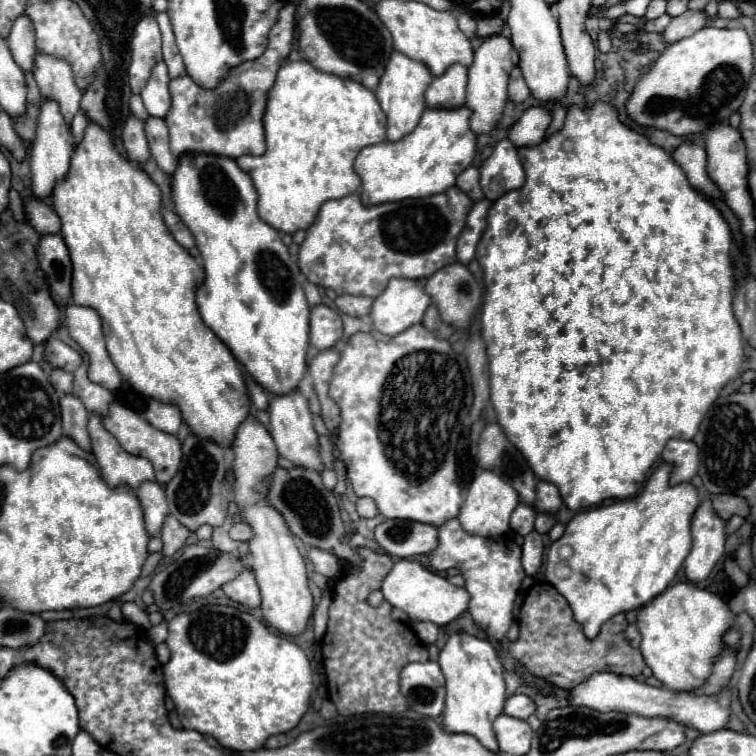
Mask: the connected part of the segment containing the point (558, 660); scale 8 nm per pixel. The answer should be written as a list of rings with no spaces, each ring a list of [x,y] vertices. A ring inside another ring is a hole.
[[[546,581],[534,583],[534,587],[528,591],[526,605],[522,605],[518,621],[520,621],[518,623],[520,637],[518,641],[510,643],[510,655],[522,661],[522,665],[528,669],[530,675],[540,677],[558,689],[570,689],[572,685],[576,685],[576,681],[564,681],[564,669],[570,669],[578,675],[612,671],[612,673],[636,677],[646,667],[642,653],[630,647],[628,641],[624,639],[624,629],[628,625],[624,613],[610,617],[602,625],[600,633],[594,639],[588,639],[582,627],[574,621],[568,601]]]

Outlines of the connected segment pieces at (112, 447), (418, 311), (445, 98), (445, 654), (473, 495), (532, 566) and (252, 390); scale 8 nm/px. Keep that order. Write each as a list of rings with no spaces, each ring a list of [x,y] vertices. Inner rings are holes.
[[[96,413],[88,419],[88,433],[92,439],[92,451],[96,455],[96,461],[100,465],[104,481],[108,485],[120,485],[126,483],[132,489],[138,489],[142,481],[154,479],[152,463],[144,457],[136,457],[126,453],[120,443],[104,429],[104,419]]]
[[[392,279],[382,295],[374,299],[370,317],[374,329],[394,337],[404,329],[420,323],[432,299],[418,279]]]
[[[460,63],[450,65],[442,75],[434,77],[426,89],[428,107],[462,107],[466,103],[468,69]]]
[[[456,631],[448,637],[440,651],[440,669],[446,677],[446,707],[444,707],[444,729],[450,733],[474,735],[486,749],[498,753],[496,737],[492,733],[492,721],[502,713],[504,695],[504,665],[496,647],[478,639],[470,633]]]
[[[484,469],[470,483],[466,501],[464,501],[464,505],[460,509],[460,515],[458,515],[458,521],[462,523],[464,531],[470,533],[470,535],[498,537],[498,535],[502,535],[502,533],[508,531],[508,527],[510,527],[510,515],[512,515],[512,511],[516,509],[518,503],[520,503],[520,495],[516,493],[516,489],[512,489],[512,485],[508,485],[496,473]]]
[[[532,531],[524,537],[524,545],[522,545],[522,565],[526,575],[536,575],[540,565],[542,565],[542,555],[544,555],[544,543],[542,543],[542,535]]]
[[[246,377],[246,387],[248,387],[248,395],[250,395],[252,405],[256,409],[268,409],[268,393],[252,377]]]

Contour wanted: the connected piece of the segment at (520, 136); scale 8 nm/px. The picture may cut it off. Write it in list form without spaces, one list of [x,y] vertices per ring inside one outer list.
[[[530,107],[522,113],[522,119],[514,123],[508,139],[516,147],[538,145],[544,139],[550,123],[552,123],[552,113],[546,107]]]

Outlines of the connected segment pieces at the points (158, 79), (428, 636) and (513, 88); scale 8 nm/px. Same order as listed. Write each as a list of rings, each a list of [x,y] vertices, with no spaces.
[[[156,61],[152,67],[152,75],[146,83],[146,87],[142,89],[142,99],[144,105],[148,109],[148,113],[152,117],[166,117],[168,109],[170,109],[170,91],[168,91],[168,67],[164,65],[164,61]]]
[[[410,621],[410,627],[416,631],[416,635],[420,637],[422,643],[430,645],[436,641],[436,635],[438,635],[438,627],[430,621]]]
[[[514,67],[512,73],[510,73],[508,97],[510,97],[510,101],[514,101],[514,103],[522,103],[522,101],[526,101],[526,99],[530,97],[530,89],[528,89],[528,85],[526,85],[526,81],[524,81],[524,77],[522,77],[522,71],[520,71],[518,67]]]

